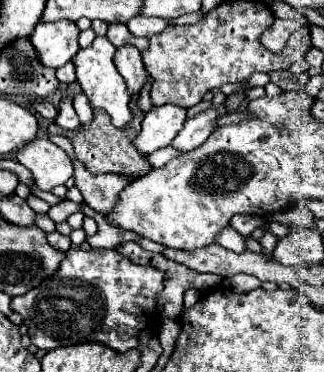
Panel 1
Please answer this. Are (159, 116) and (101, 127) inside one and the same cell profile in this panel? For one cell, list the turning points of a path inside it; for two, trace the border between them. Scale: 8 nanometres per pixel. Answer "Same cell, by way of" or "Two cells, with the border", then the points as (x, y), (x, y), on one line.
Two cells, with the border (145, 114), (145, 117), (141, 120), (141, 130), (139, 130), (132, 143), (135, 150), (138, 150), (138, 153), (147, 156)

